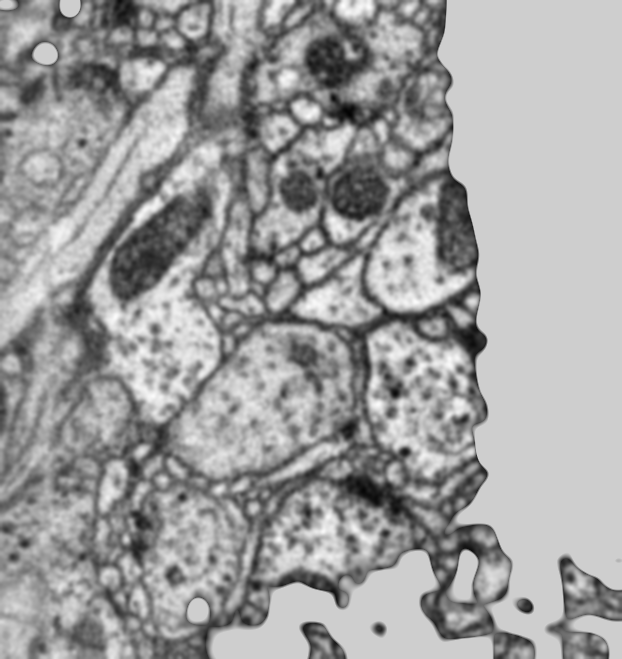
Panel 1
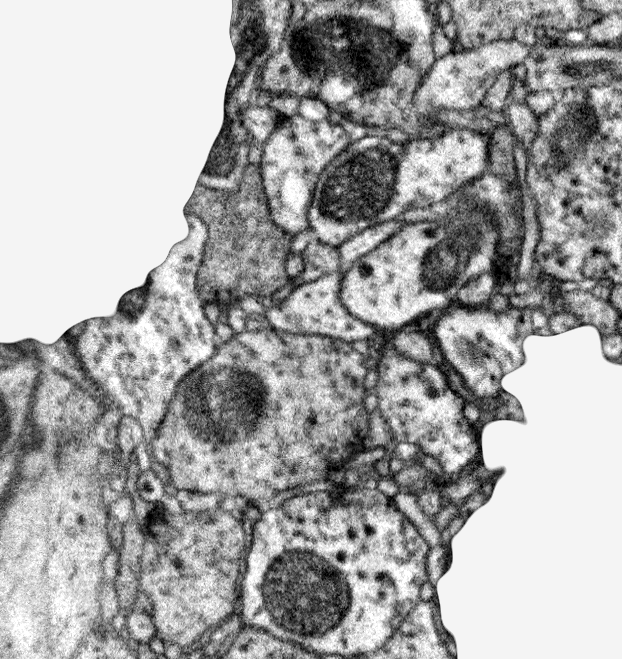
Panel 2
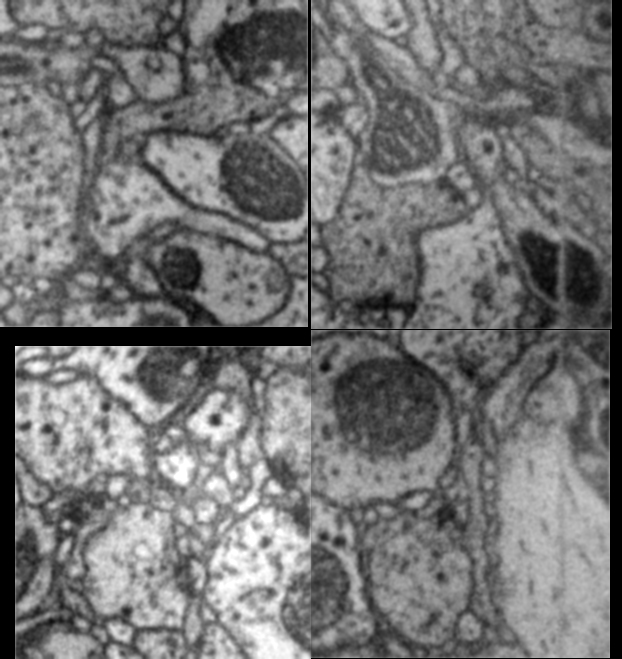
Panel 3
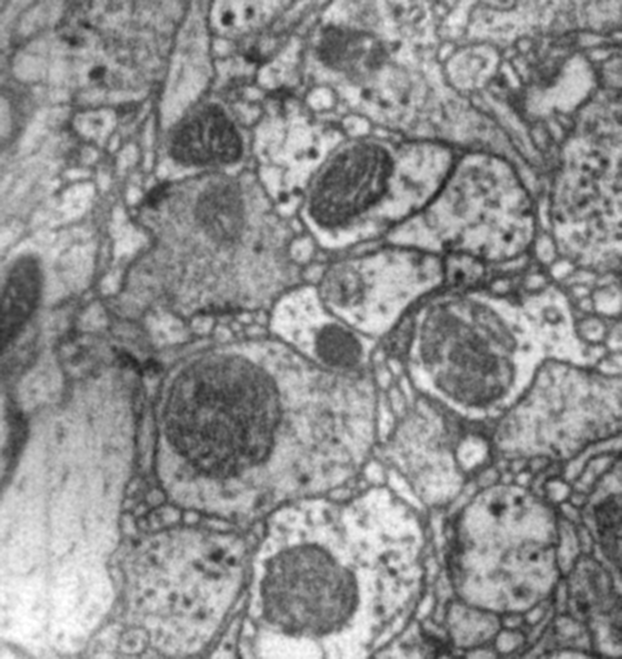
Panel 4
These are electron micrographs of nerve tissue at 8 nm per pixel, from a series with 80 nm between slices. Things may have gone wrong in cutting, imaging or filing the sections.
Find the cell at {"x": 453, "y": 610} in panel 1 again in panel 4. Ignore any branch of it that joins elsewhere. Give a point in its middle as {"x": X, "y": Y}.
{"x": 504, "y": 560}

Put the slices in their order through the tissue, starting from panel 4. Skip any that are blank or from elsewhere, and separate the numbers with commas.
4, 3, 2, 1

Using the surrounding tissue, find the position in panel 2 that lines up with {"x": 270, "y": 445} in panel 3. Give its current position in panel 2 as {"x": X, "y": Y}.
{"x": 366, "y": 429}

